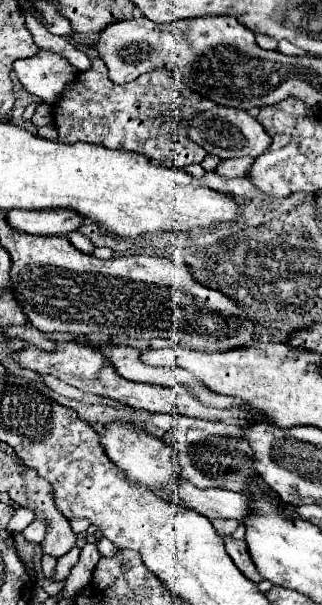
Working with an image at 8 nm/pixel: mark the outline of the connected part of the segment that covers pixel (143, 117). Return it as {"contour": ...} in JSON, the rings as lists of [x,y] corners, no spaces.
{"contour":[[[96,56],[92,58],[92,66],[86,72],[78,72],[68,84],[60,102],[52,104],[52,118],[60,142],[72,144],[82,140],[106,148],[122,148],[170,164],[172,168],[186,168],[200,164],[206,150],[184,134],[184,126],[188,126],[196,114],[212,106],[216,104],[192,92],[174,70],[156,68],[128,84],[114,84],[108,78],[108,68],[102,58]]]}

